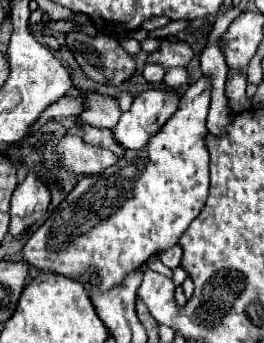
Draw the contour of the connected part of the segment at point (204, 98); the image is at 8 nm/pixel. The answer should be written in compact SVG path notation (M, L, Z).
M203 76L193 82L181 96L179 110L171 120L155 134L145 150L127 150L123 158L111 168L103 170L99 176L85 176L67 194L67 198L57 206L57 210L39 226L23 248L23 258L27 264L39 270L51 270L65 278L79 278L83 284L91 286L93 272L97 272L97 286L107 292L123 284L129 272L139 270L147 260L159 252L175 246L179 236L189 228L189 224L199 216L207 192L209 192L209 152L205 144L207 136L207 112L211 102L211 78Z

